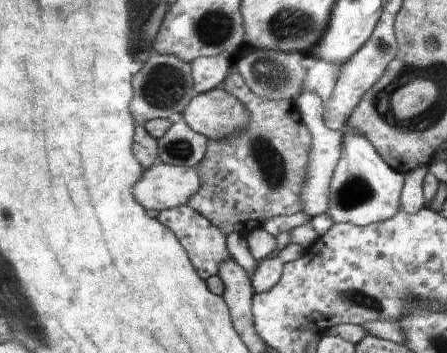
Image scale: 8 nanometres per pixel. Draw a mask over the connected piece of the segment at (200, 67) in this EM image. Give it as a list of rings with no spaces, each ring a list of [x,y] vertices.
[[[223,54],[213,57],[198,57],[190,62],[193,89],[197,94],[209,92],[219,87],[219,83],[227,77],[231,63]]]

